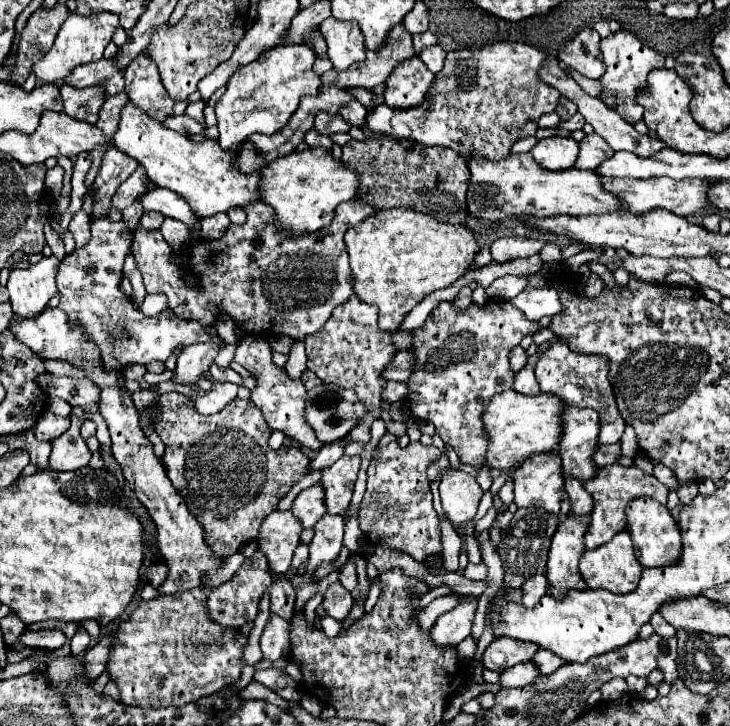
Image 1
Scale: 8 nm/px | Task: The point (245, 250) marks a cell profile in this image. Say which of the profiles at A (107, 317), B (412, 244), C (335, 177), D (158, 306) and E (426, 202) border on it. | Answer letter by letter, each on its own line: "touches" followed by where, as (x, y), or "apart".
A: touches (185, 318)
B: touches (347, 250)
C: touches (301, 233)
D: touches (161, 293)
E: touches (367, 203)

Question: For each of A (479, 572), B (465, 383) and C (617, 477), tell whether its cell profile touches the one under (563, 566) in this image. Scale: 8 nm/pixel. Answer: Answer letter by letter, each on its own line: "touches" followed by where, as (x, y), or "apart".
A: apart
B: apart
C: touches (585, 532)

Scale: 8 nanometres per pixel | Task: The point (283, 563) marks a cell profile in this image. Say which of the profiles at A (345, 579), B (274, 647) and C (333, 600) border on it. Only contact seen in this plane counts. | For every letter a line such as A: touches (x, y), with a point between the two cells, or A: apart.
A: apart
B: apart
C: apart

